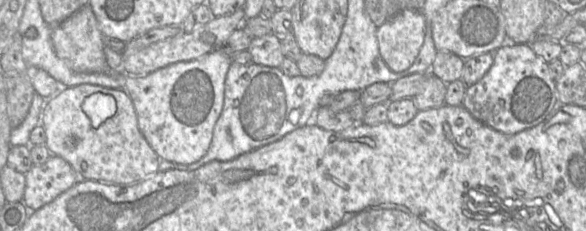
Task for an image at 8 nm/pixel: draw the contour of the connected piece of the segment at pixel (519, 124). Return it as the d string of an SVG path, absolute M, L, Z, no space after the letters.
M506 42L494 52L494 61L487 73L475 84L467 86L462 106L483 124L507 135L530 129L548 120L558 108L556 82L550 76L548 63L538 56L530 44Z

